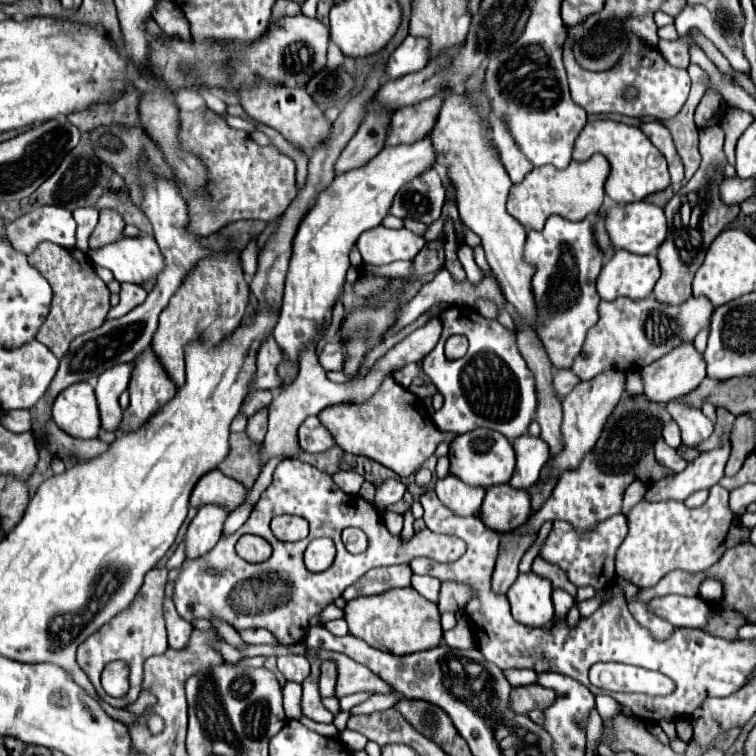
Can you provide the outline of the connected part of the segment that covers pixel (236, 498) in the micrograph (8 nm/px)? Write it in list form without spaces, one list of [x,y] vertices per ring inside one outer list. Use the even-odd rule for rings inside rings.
[[[214,469],[204,477],[200,477],[200,481],[196,483],[190,495],[190,505],[192,507],[218,505],[230,513],[238,509],[246,501],[246,497],[248,497],[248,489],[240,481],[226,477],[222,471]]]

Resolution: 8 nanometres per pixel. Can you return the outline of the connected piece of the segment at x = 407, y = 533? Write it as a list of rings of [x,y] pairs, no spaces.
[[[407,510],[404,514],[404,523],[403,523],[403,529],[400,533],[400,536],[402,537],[402,539],[404,540],[408,540],[410,539],[414,533],[414,527],[413,527],[413,523],[414,523],[414,517],[411,513],[411,510]]]

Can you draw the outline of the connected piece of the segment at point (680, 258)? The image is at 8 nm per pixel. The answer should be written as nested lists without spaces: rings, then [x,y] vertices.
[[[714,125],[700,131],[700,167],[694,173],[694,177],[668,201],[664,207],[666,219],[668,219],[668,237],[658,249],[658,261],[662,267],[662,277],[658,279],[654,287],[654,297],[668,305],[680,305],[684,299],[692,295],[690,283],[692,275],[704,261],[704,255],[716,239],[716,235],[732,221],[736,219],[740,207],[738,205],[726,205],[720,199],[720,181],[724,181],[724,167],[728,165],[724,155],[724,129],[722,125]]]

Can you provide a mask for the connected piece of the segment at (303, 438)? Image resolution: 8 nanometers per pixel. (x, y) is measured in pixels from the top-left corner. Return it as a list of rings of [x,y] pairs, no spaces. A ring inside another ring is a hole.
[[[308,417],[300,429],[298,429],[300,447],[308,453],[320,453],[334,445],[332,435],[328,435],[328,429],[320,423],[318,417]]]

